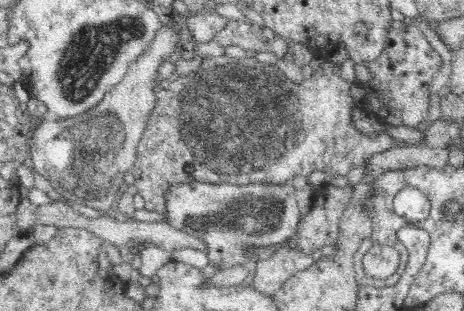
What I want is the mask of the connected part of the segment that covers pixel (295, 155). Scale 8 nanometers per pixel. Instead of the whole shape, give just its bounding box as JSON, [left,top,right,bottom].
[133,54,401,214]

